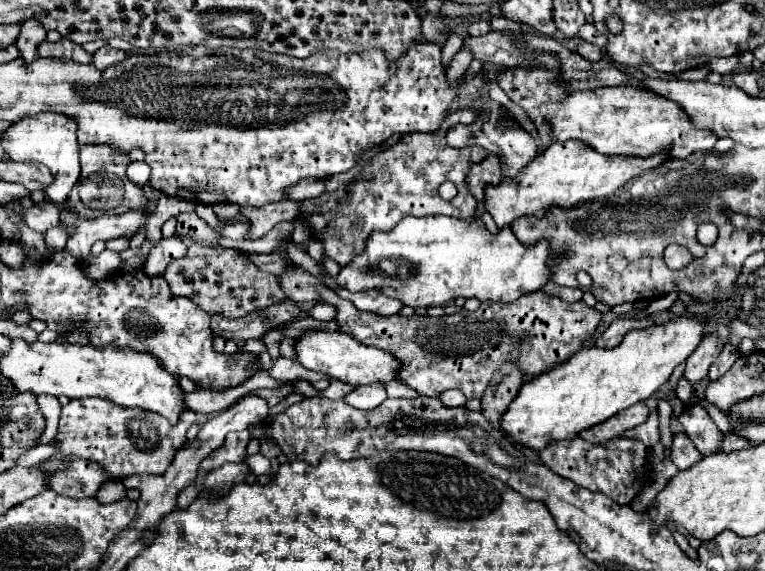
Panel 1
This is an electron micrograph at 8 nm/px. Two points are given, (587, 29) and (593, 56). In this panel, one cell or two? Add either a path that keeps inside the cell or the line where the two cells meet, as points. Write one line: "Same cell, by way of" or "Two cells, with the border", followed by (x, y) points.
Two cells, with the border (581, 39), (585, 40), (586, 42), (590, 42), (590, 44), (595, 44), (600, 48), (604, 48)

